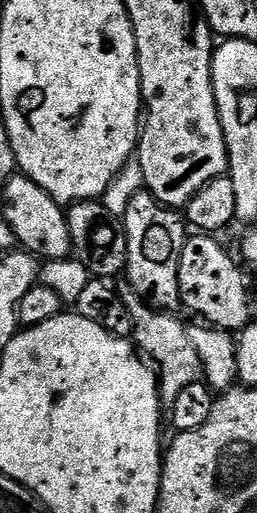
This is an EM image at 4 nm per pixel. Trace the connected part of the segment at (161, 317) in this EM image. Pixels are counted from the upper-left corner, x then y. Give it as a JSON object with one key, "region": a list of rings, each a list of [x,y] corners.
{"region":[[[132,290],[122,291],[121,297],[129,307],[129,313],[133,319],[132,339],[136,347],[155,365],[155,371],[159,377],[161,403],[171,406],[175,398],[179,398],[179,390],[183,390],[183,386],[198,383],[203,372],[201,359],[189,337],[189,328],[183,321],[173,317],[176,315],[150,306]]]}

